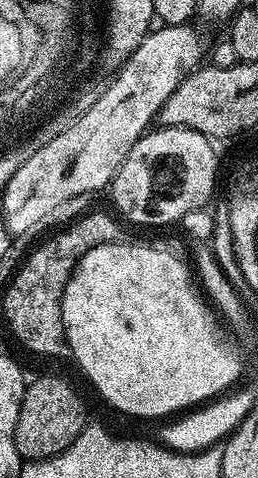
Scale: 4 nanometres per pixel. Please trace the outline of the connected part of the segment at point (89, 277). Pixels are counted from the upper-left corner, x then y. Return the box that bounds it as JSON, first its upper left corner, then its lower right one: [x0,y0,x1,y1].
[62,244,242,419]

